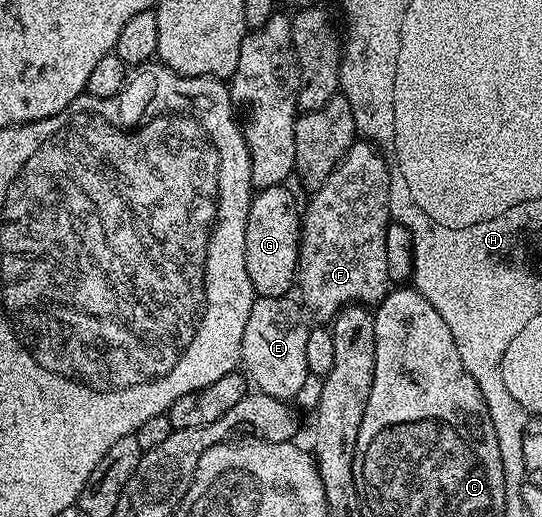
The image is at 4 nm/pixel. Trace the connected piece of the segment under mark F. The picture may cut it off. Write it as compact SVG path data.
M358 139L346 151L340 165L330 179L311 194L312 202L302 213L300 231L300 264L298 266L298 297L303 308L317 317L317 322L328 323L348 305L375 307L390 288L386 271L386 231L390 224L390 183L392 173L384 157L373 142Z

